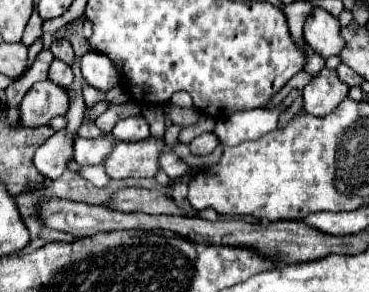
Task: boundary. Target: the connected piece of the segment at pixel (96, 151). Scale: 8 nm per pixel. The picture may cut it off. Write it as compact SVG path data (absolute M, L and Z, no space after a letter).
M103 135L97 139L81 139L77 137L73 149L75 149L75 161L79 165L99 165L111 151L113 137Z

